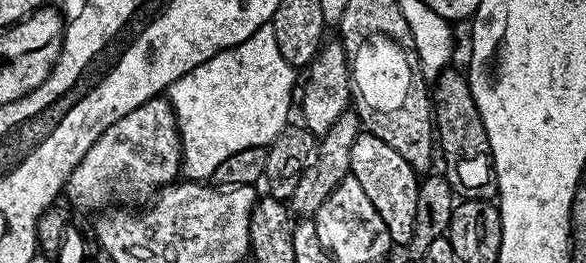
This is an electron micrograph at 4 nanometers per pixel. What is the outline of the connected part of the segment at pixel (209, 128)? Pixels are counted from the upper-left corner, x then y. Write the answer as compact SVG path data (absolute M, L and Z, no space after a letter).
M268 24L257 28L249 40L205 60L171 85L169 101L171 109L175 111L175 123L179 130L182 177L187 180L210 179L217 164L233 156L233 152L245 152L245 148L254 146L270 146L271 141L289 125L287 117L291 114L291 93L297 90L295 74L296 67L290 66L285 56L281 56L281 48L277 48L277 36Z

